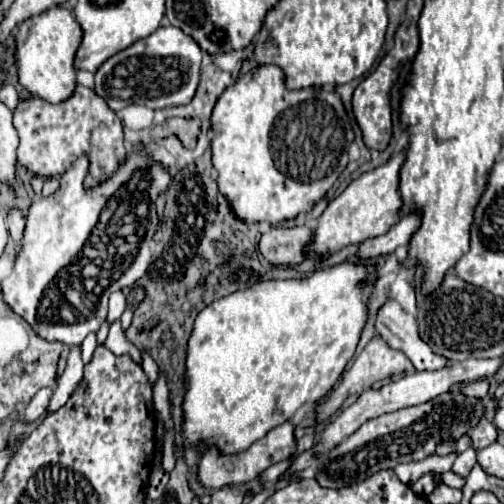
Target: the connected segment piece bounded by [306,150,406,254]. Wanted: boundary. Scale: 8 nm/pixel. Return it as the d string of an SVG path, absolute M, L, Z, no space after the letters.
M406 150L392 156L386 164L364 172L360 178L352 180L348 188L336 196L324 214L320 216L320 224L314 230L314 240L306 246L316 254L332 254L348 244L360 244L368 238L380 236L388 232L402 218L402 196L400 196L400 168L406 160Z

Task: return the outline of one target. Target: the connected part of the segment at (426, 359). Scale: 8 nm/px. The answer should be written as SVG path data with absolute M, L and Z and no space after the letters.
M388 300L376 320L376 332L396 350L402 350L414 364L416 370L438 370L448 364L442 356L436 356L426 342L418 336L418 326L412 314L402 310L402 306L394 300Z

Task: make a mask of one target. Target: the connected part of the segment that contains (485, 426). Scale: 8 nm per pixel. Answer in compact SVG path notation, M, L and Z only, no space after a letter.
M482 416L482 418L478 420L478 424L476 424L474 428L470 428L466 434L470 436L470 440L472 440L472 448L474 448L476 452L488 448L488 446L494 444L496 438L498 438L498 430L496 430L496 426L494 426L490 420L486 420L486 416Z

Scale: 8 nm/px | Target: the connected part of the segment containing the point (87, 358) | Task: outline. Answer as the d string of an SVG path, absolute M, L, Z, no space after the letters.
M96 334L86 336L86 340L82 344L82 360L84 360L84 364L90 364L92 362L94 350L96 350Z

